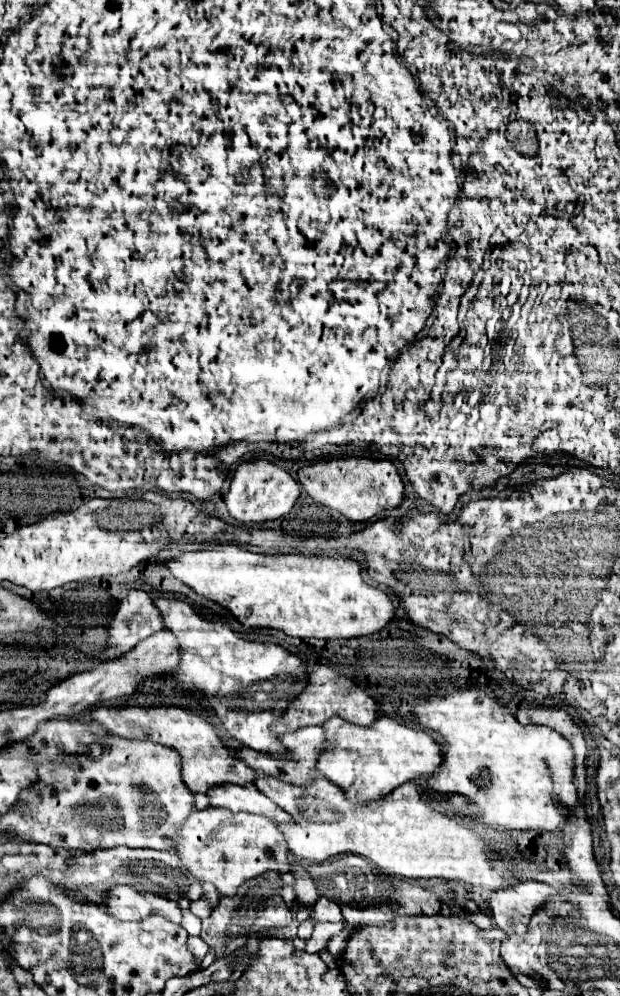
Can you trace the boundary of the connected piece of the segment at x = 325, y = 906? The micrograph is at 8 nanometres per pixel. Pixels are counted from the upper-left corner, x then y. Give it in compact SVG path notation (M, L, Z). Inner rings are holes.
M319 898L313 906L313 920L315 922L341 922L343 914L337 902L329 898Z

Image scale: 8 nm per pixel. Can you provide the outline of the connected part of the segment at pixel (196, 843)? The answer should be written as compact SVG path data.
M207 808L193 810L181 834L177 834L175 852L183 868L193 874L201 884L211 882L219 896L237 894L239 886L251 878L257 878L265 872L287 872L289 850L285 846L283 834L277 830L277 824L271 818L257 814L233 814L229 810Z

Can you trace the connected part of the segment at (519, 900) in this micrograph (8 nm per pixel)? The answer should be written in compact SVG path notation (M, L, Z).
M523 882L505 890L495 890L487 898L489 912L499 930L511 934L525 932L529 918L537 906L555 896L555 890L541 882Z

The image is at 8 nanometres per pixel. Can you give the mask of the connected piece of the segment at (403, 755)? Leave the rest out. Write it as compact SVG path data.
M389 716L377 718L369 728L349 724L343 718L329 718L323 730L325 746L315 768L323 778L339 786L351 802L385 798L397 786L415 778L427 778L441 766L439 744L425 730L403 726Z

